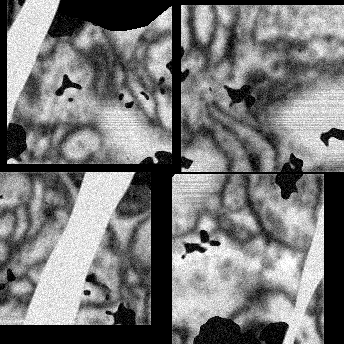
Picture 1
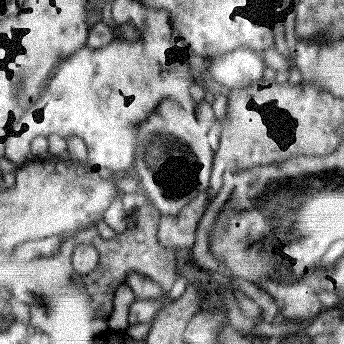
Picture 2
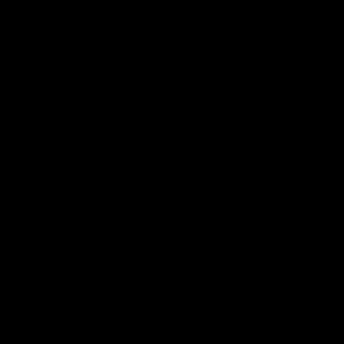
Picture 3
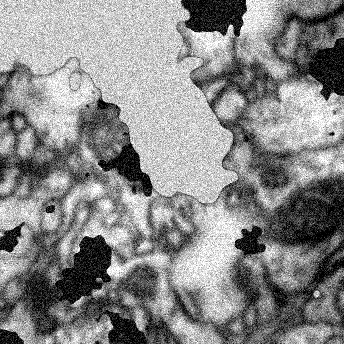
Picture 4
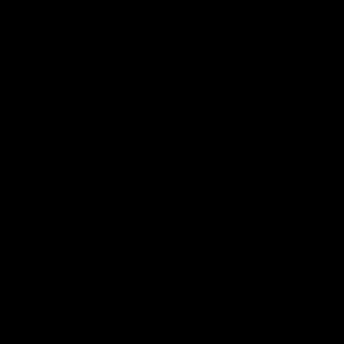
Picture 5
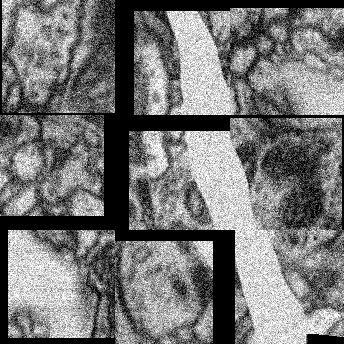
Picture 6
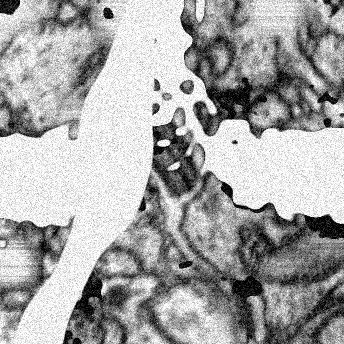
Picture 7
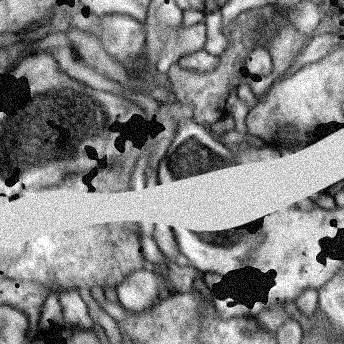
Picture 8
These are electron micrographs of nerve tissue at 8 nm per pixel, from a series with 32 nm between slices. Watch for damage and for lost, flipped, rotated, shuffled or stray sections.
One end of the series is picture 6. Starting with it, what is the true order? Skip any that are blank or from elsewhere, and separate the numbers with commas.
6, 4, 7, 1, 8, 2

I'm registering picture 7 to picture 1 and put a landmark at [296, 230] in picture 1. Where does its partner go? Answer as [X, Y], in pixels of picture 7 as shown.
[207, 30]

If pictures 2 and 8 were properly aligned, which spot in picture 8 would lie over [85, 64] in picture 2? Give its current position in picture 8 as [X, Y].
[314, 272]

